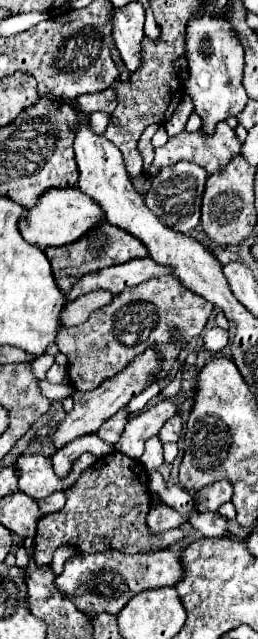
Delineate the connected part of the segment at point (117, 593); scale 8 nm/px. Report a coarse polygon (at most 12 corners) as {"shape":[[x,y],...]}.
{"shape":[[76,554],[54,586],[80,612],[116,616],[138,592],[174,586],[180,556]]}

